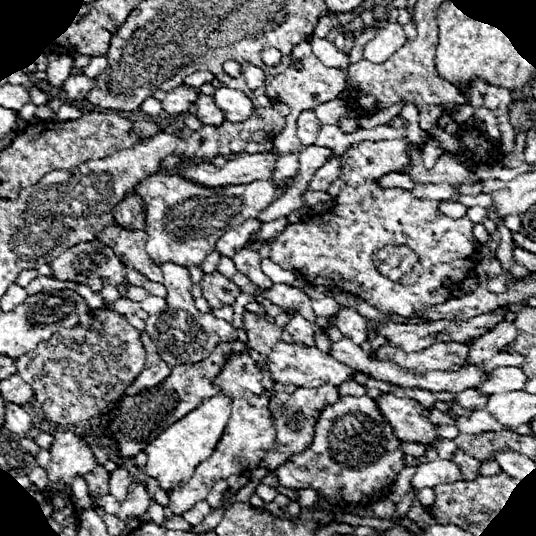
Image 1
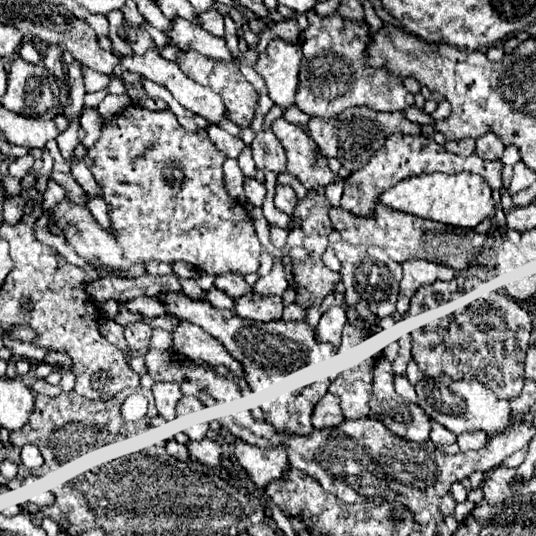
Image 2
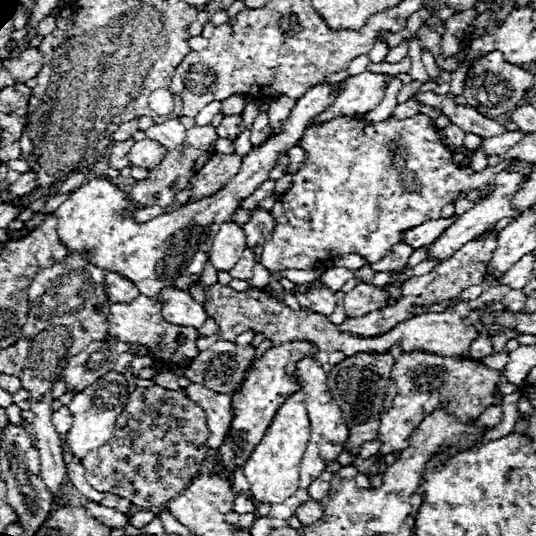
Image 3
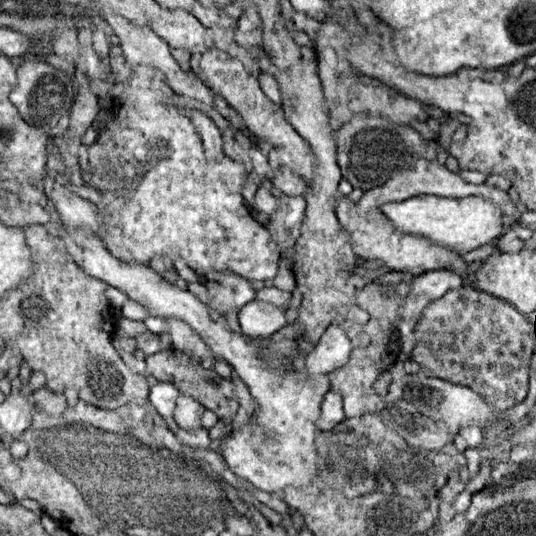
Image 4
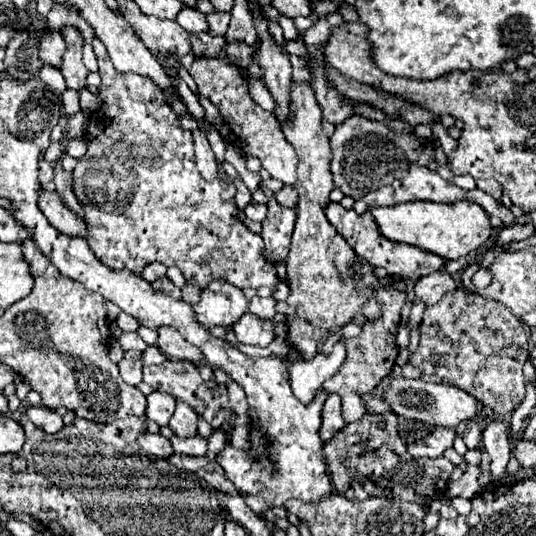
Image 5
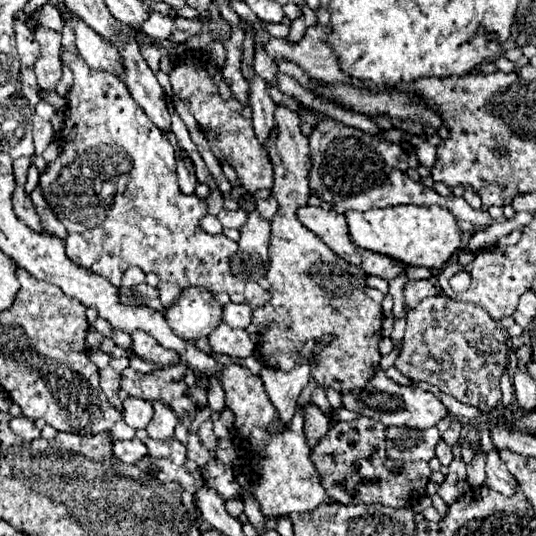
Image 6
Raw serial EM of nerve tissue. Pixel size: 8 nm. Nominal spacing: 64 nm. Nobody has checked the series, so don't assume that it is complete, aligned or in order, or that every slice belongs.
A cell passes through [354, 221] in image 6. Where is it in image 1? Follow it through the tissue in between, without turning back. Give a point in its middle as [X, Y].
[172, 456]

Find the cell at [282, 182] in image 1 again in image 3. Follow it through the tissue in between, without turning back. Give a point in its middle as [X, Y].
[242, 146]

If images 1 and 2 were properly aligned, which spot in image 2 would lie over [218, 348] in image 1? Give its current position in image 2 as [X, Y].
[356, 240]

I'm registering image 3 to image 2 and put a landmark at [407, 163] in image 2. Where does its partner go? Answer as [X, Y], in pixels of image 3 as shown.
[322, 432]

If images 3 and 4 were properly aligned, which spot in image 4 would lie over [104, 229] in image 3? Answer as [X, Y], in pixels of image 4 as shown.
[274, 440]

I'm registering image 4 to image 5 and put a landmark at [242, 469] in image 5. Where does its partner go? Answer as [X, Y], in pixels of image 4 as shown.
[243, 459]

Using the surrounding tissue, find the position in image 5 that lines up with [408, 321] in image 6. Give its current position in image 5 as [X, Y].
[429, 316]

